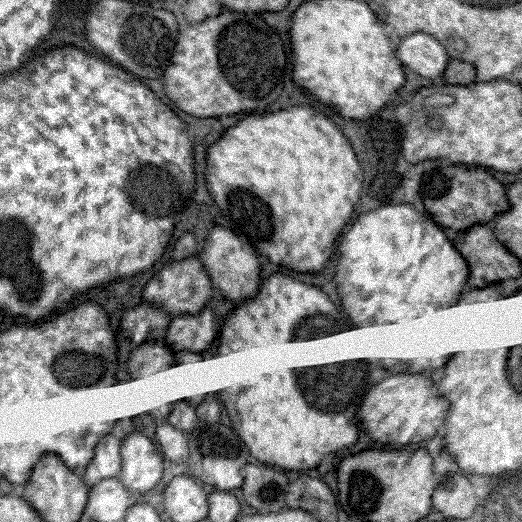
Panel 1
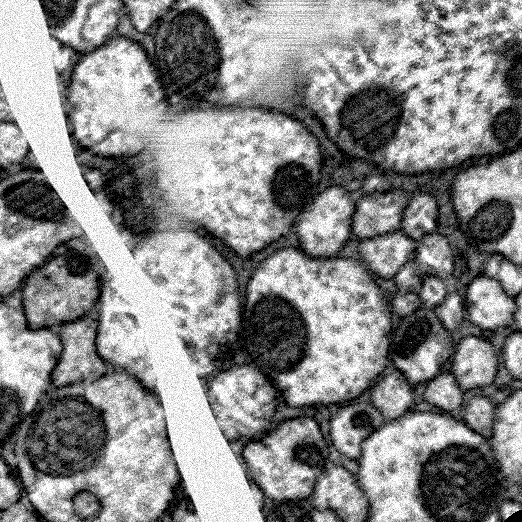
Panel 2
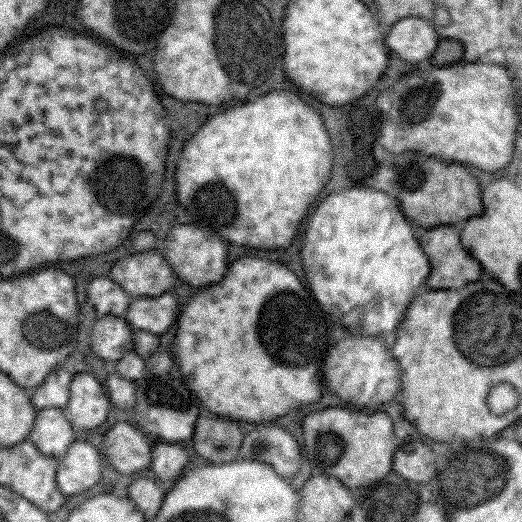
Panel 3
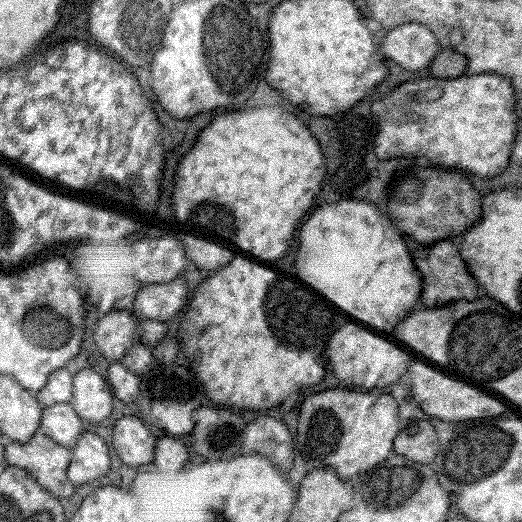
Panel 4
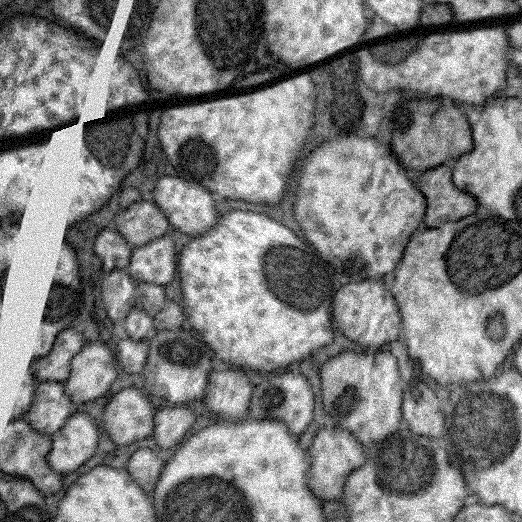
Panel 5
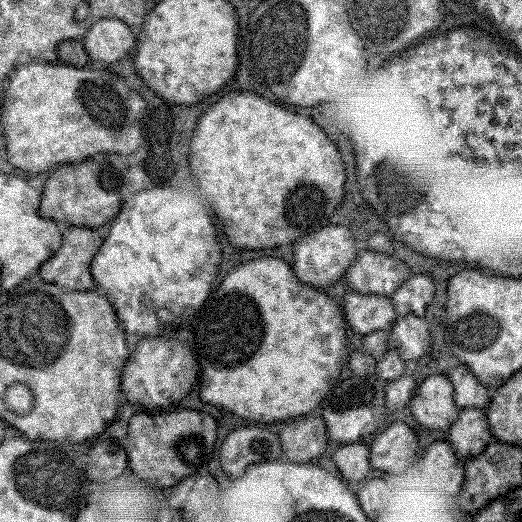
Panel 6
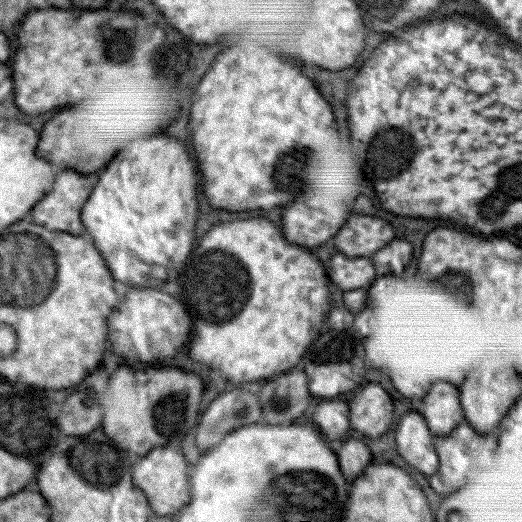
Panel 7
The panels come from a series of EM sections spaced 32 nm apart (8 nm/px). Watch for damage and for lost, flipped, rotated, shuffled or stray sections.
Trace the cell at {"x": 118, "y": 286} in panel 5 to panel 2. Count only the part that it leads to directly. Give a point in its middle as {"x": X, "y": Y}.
{"x": 434, "y": 255}

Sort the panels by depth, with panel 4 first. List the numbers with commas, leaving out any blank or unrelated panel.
4, 1, 7, 3, 6, 2, 5

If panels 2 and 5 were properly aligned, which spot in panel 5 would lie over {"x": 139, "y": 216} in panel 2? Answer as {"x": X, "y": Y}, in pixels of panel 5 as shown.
{"x": 345, "y": 105}

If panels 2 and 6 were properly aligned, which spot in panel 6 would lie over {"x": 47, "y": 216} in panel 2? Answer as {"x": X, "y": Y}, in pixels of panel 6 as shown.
{"x": 104, "y": 123}

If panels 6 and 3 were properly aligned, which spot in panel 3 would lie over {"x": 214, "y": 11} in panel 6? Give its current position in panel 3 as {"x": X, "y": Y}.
{"x": 307, "y": 11}

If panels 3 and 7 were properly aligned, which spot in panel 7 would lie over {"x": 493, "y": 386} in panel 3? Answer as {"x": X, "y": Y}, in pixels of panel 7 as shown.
{"x": 13, "y": 328}

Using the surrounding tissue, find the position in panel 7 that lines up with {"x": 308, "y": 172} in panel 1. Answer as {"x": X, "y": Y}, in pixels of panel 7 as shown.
{"x": 244, "y": 105}

